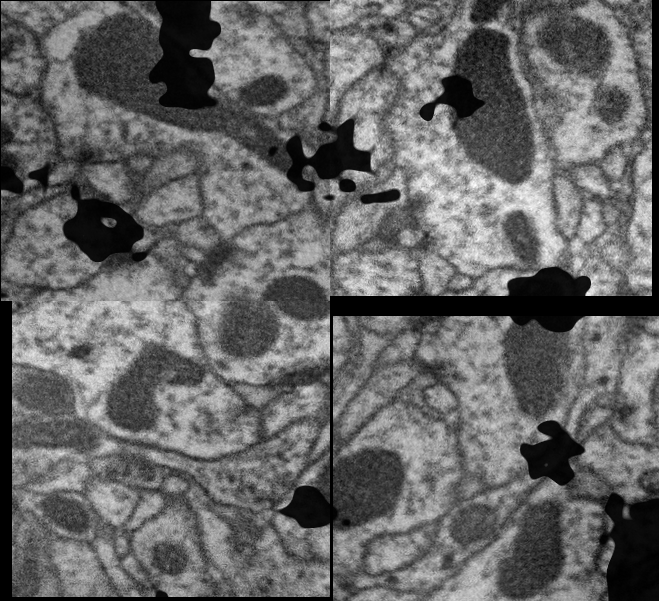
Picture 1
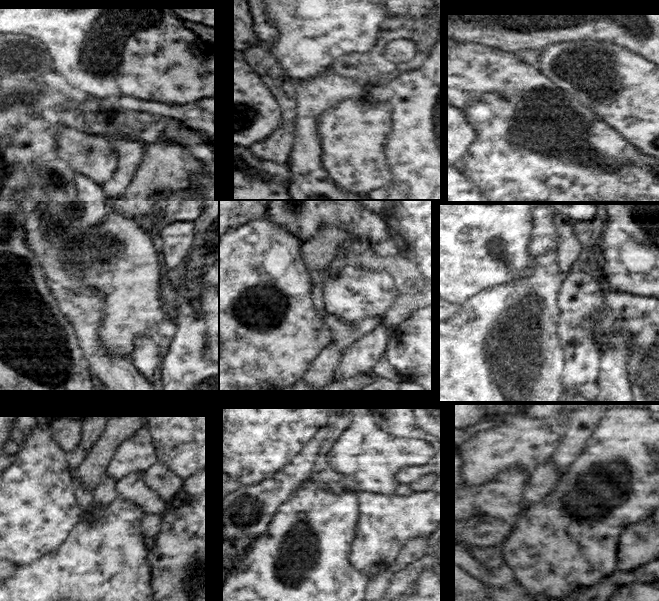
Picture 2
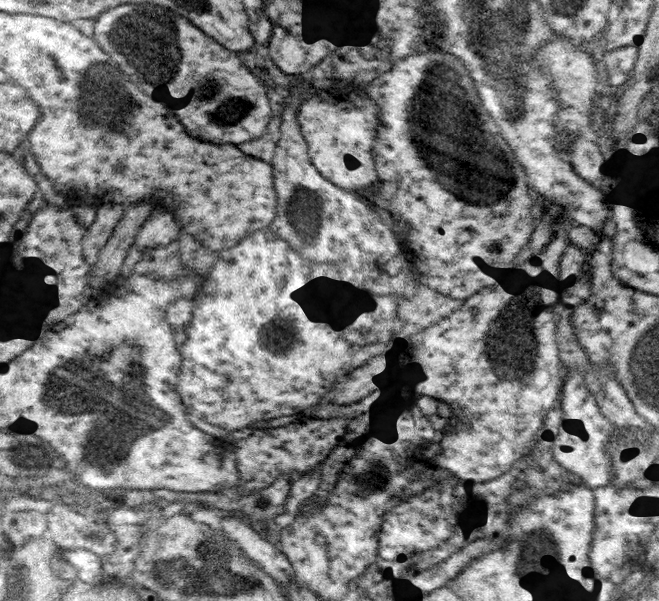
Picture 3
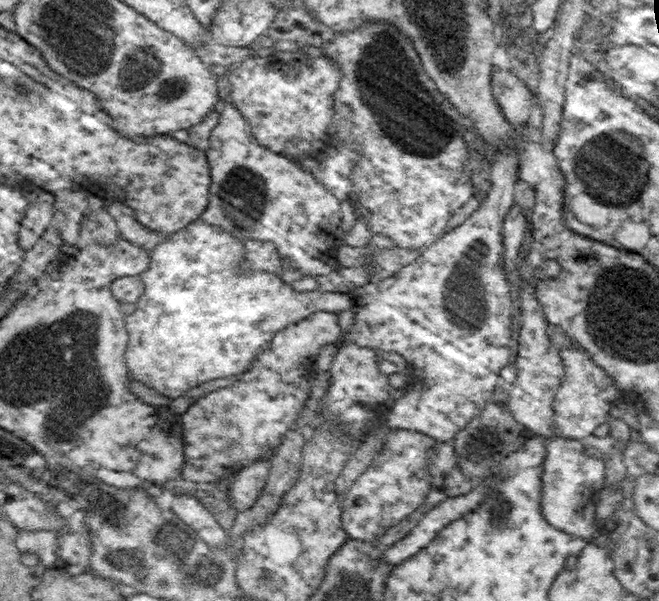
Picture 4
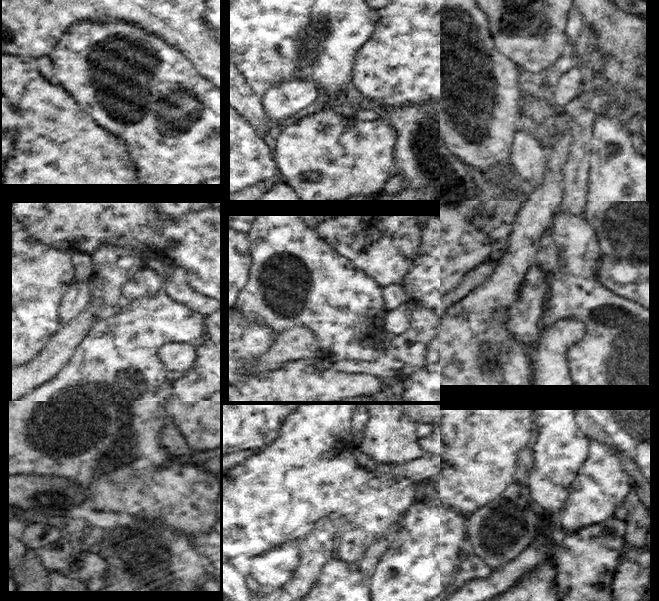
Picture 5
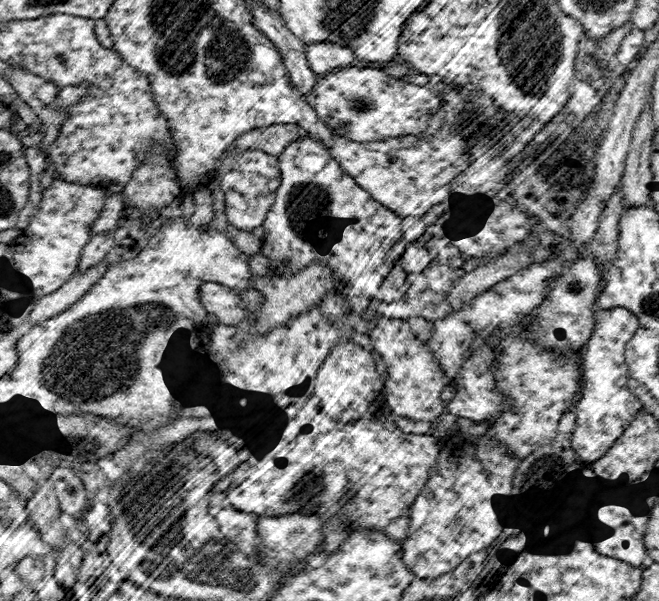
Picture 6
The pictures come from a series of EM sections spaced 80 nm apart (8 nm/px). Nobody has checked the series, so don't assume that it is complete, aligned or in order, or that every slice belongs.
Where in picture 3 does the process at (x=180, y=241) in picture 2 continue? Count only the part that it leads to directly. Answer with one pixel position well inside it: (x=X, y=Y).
(x=620, y=62)

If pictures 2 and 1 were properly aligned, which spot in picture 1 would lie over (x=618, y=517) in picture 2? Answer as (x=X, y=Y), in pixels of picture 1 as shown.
(x=373, y=521)

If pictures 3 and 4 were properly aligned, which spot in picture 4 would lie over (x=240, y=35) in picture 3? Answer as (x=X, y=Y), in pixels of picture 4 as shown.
(x=175, y=14)

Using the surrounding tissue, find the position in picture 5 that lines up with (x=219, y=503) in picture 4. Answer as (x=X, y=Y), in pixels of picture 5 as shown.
(x=251, y=573)

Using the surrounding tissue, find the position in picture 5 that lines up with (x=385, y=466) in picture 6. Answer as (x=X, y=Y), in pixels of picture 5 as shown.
(x=353, y=506)

